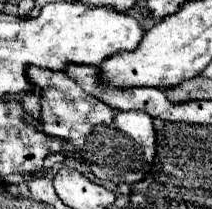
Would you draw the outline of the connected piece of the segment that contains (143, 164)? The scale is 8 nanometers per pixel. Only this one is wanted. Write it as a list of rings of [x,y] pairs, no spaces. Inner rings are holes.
[[[28,67],[26,75],[30,77],[30,91],[40,97],[40,125],[44,133],[72,143],[92,163],[94,169],[90,171],[102,181],[132,185],[144,179],[156,153],[156,137],[148,113],[112,109],[100,99],[86,95],[62,71]]]

